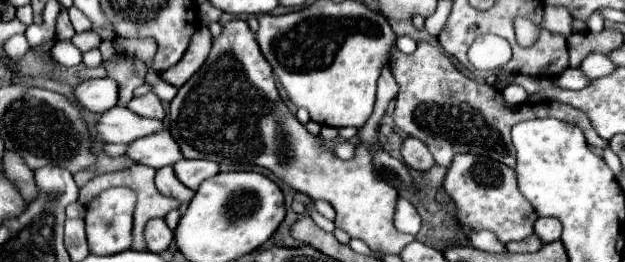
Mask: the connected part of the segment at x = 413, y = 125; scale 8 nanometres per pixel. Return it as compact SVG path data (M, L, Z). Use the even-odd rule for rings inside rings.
M418 41L417 49L412 55L404 55L398 49L394 51L390 63L392 75L400 87L396 97L394 121L396 125L408 133L410 137L420 139L430 149L434 161L438 165L450 165L454 155L460 153L476 153L484 157L492 157L508 167L516 163L516 151L510 141L512 125L524 119L538 119L538 117L556 117L560 121L568 121L578 125L586 141L592 147L606 147L604 141L588 121L588 115L574 109L572 105L564 105L558 101L544 101L544 103L530 103L528 113L520 113L520 107L504 105L504 97L500 89L486 85L484 81L462 77L462 73L454 67L454 63L432 43Z

